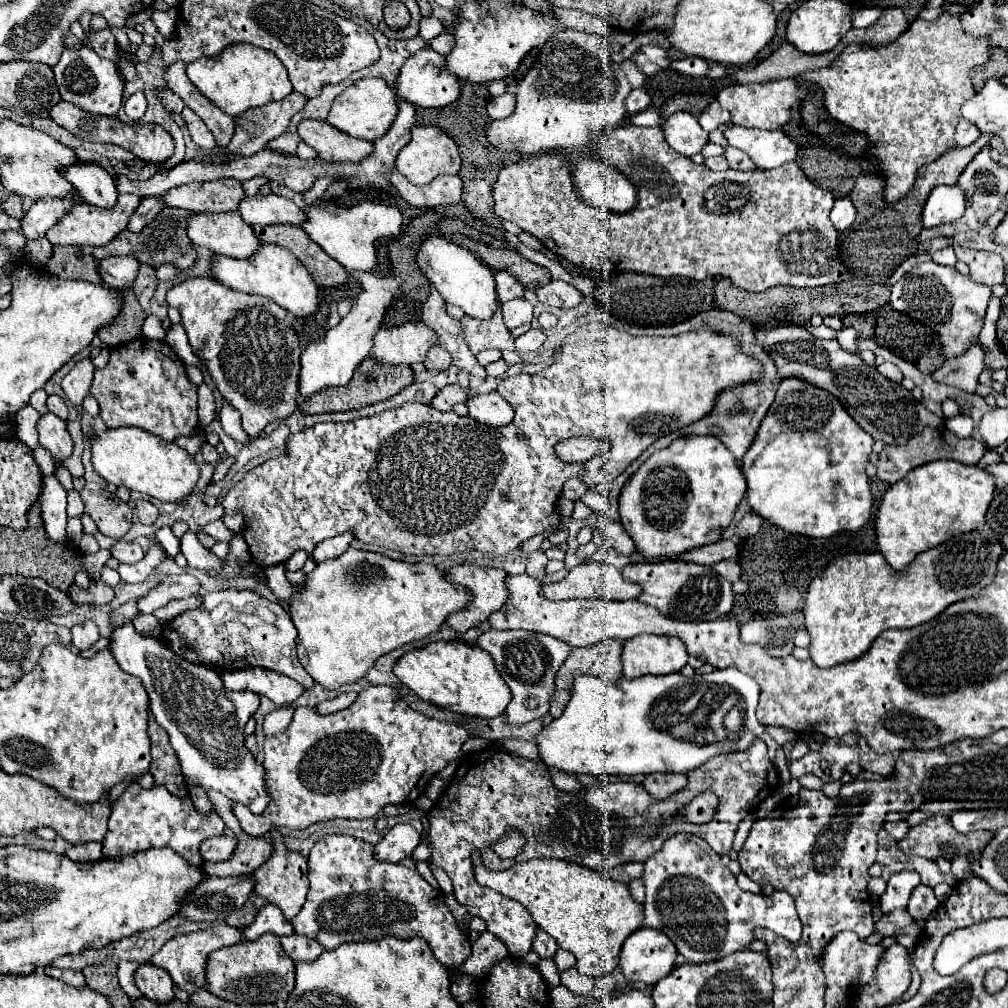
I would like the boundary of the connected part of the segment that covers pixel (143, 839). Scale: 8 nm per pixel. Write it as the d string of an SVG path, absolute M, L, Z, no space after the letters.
M131 783L125 793L113 803L109 829L103 839L103 857L119 859L121 855L131 855L139 851L149 851L153 847L169 847L177 855L181 855L189 865L203 865L203 857L199 853L201 841L223 835L225 823L217 813L209 813L209 817L201 817L189 799L175 797L165 787L153 785L151 789L141 789L139 783Z

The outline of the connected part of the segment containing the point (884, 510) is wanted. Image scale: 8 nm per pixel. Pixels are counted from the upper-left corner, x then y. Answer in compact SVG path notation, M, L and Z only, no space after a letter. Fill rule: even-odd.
M931 461L909 471L885 491L875 513L879 551L895 571L903 571L917 553L985 523L993 491L995 479L989 473L959 461Z

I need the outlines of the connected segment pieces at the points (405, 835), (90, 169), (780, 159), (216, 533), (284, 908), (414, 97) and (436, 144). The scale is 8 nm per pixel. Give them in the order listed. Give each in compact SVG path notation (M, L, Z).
M397 823L389 829L389 833L375 845L375 855L381 861L397 863L405 857L411 857L415 847L421 843L419 831L415 831L409 823Z
M81 161L77 165L69 165L61 169L61 175L71 181L71 185L79 191L79 195L93 205L113 207L117 201L115 183L111 183L111 175L95 161Z
M731 125L725 129L725 137L731 147L737 147L749 155L757 169L775 169L789 161L795 161L797 147L781 131L745 129Z
M219 519L219 521L213 521L213 523L209 523L209 525L205 525L205 527L203 527L203 533L215 537L217 541L225 541L225 543L229 543L229 541L233 539L233 535L237 535L237 533L229 531L229 529L223 525L221 519Z
M272 827L270 833L275 851L273 851L271 859L269 859L263 867L259 867L259 869L253 873L253 879L255 879L253 893L255 893L257 897L265 899L267 903L277 905L283 914L285 914L285 918L292 920L299 912L299 909L303 907L305 895L307 895L307 891L309 891L307 857L303 857L301 853L289 851L289 849L283 845L283 837L278 832L277 828Z
M431 45L429 49L421 49L421 53L409 57L401 67L401 73L397 77L397 95L405 97L417 107L445 107L457 101L461 93L461 81L457 81L453 73L449 73L443 65L445 65L445 55L433 51Z
M413 127L411 143L401 149L395 161L395 169L413 185L425 185L439 175L457 175L461 169L461 159L455 141L447 133L439 131L437 127Z

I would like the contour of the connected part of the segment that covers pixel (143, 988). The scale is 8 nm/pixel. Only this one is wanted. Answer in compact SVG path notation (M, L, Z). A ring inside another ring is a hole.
M151 963L141 965L135 971L135 985L143 993L143 997L157 1001L157 1003L169 1003L175 997L173 995L173 979L169 977L169 973Z

